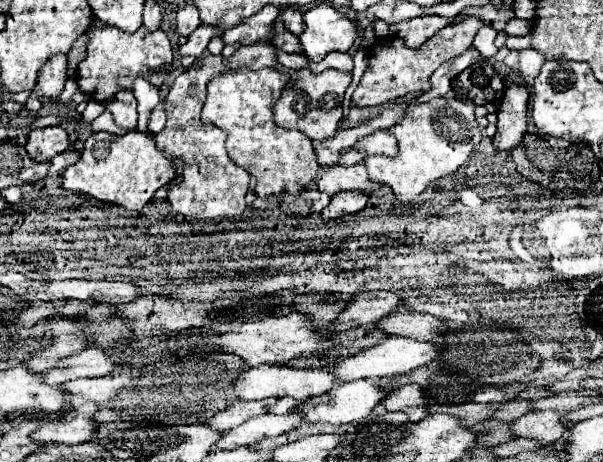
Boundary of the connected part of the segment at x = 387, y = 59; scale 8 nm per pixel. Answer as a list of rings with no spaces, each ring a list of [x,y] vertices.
[[[465,17],[461,23],[449,25],[447,29],[441,29],[431,41],[427,41],[423,47],[417,51],[407,49],[399,37],[389,37],[383,39],[381,43],[377,41],[375,47],[369,51],[369,65],[365,69],[365,75],[359,83],[359,87],[353,93],[353,105],[357,107],[373,107],[373,105],[383,105],[389,101],[395,101],[399,97],[405,97],[409,93],[425,93],[429,91],[429,77],[431,73],[445,61],[457,57],[465,49],[471,47],[475,33],[485,25],[481,17]]]

